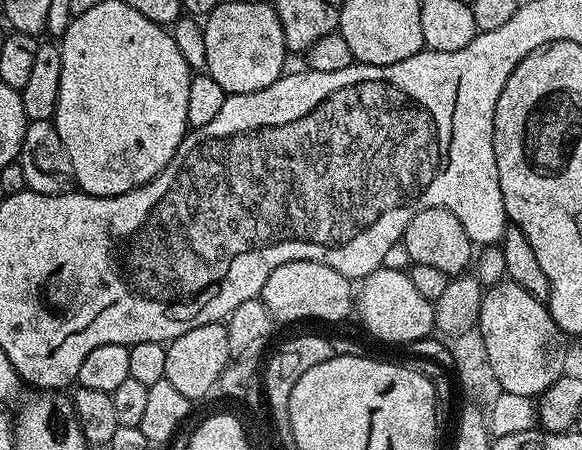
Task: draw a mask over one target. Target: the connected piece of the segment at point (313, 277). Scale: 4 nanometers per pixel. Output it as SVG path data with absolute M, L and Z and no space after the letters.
M291 261L274 267L259 296L266 303L273 322L344 321L354 313L354 285L334 267L317 261Z

